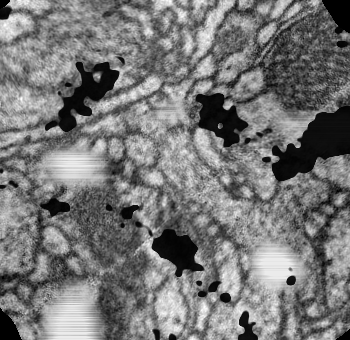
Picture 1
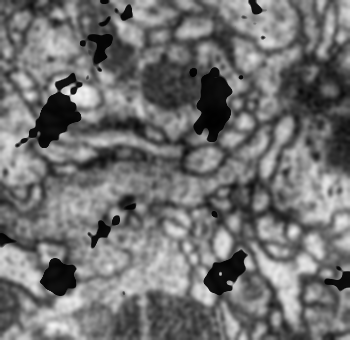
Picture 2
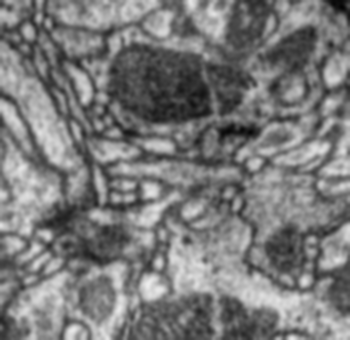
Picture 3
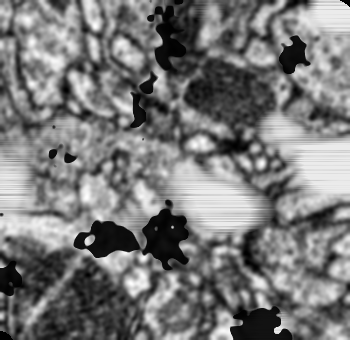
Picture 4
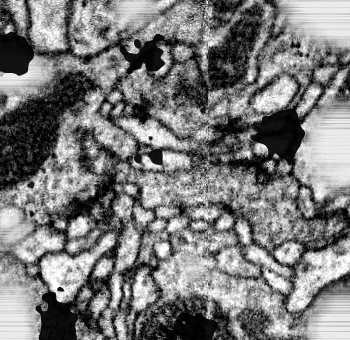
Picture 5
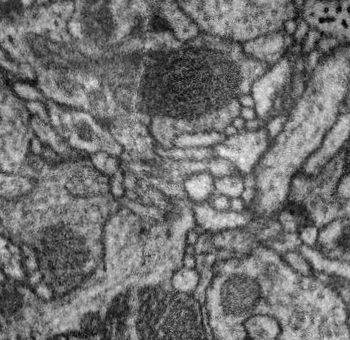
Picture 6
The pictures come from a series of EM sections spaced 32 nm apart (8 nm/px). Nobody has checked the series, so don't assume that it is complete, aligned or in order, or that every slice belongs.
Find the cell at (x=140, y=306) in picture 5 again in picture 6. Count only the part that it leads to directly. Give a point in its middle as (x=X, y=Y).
(x=187, y=279)

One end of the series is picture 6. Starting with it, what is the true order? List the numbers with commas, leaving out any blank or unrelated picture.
6, 3, 4, 1, 2, 5

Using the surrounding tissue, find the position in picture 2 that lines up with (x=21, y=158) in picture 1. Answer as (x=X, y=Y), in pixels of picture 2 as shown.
(x=295, y=57)

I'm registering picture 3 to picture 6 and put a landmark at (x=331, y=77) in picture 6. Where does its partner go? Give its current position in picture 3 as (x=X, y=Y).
(x=14, y=70)

